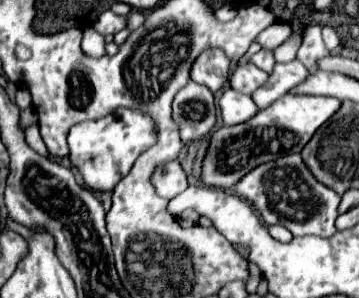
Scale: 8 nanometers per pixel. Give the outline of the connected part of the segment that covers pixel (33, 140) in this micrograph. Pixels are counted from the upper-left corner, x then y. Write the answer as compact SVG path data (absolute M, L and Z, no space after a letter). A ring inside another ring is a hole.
M32 125L32 127L26 129L26 143L28 143L36 153L48 157L48 149L46 149L46 145L44 145L40 133L38 133L38 125Z

